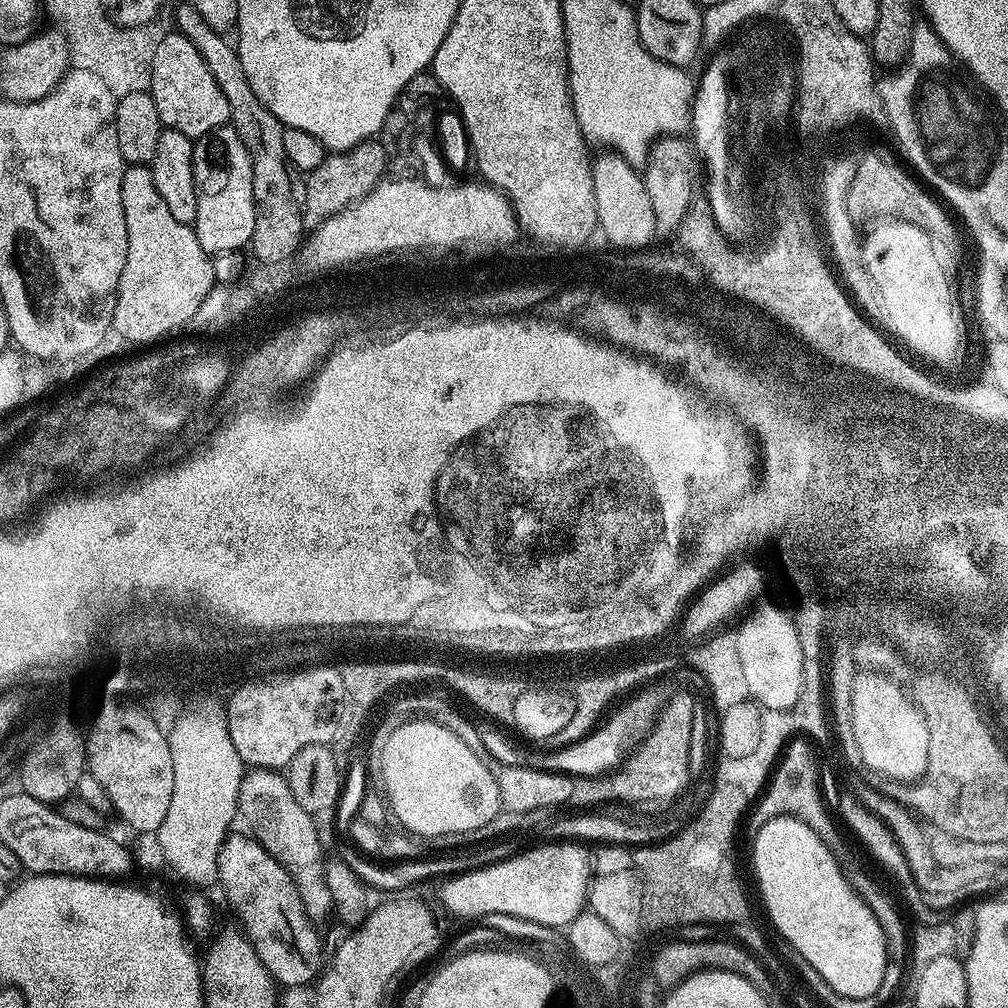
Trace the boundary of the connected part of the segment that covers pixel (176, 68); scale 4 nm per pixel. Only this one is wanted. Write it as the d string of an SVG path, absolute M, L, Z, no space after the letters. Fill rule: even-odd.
M175 30L165 31L163 42L156 54L154 106L157 107L158 118L164 128L173 128L182 134L199 138L213 132L216 128L225 127L232 119L230 102L218 90L218 82L214 82L214 74L210 74L210 66L202 62L202 54L198 50L192 51L191 45L185 44Z

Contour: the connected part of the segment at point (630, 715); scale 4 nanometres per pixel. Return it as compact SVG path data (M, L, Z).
M640 696L637 700L630 701L625 708L618 709L614 714L612 712L595 730L570 743L572 745L569 748L542 757L538 761L539 767L557 774L569 772L572 778L602 777L611 773L620 767L625 757L651 732L661 707L662 700L659 700L658 697Z

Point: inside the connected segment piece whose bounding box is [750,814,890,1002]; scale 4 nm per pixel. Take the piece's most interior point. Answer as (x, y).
(815, 909)

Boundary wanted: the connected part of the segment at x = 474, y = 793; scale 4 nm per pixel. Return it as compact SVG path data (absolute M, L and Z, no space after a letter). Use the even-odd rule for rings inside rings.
M411 724L396 732L395 738L388 744L388 752L385 752L384 775L388 778L388 788L392 788L396 812L404 815L405 823L422 830L429 837L477 830L501 812L498 782L494 782L494 774L490 774L483 759L480 761L476 757L475 750L451 730L448 724Z

